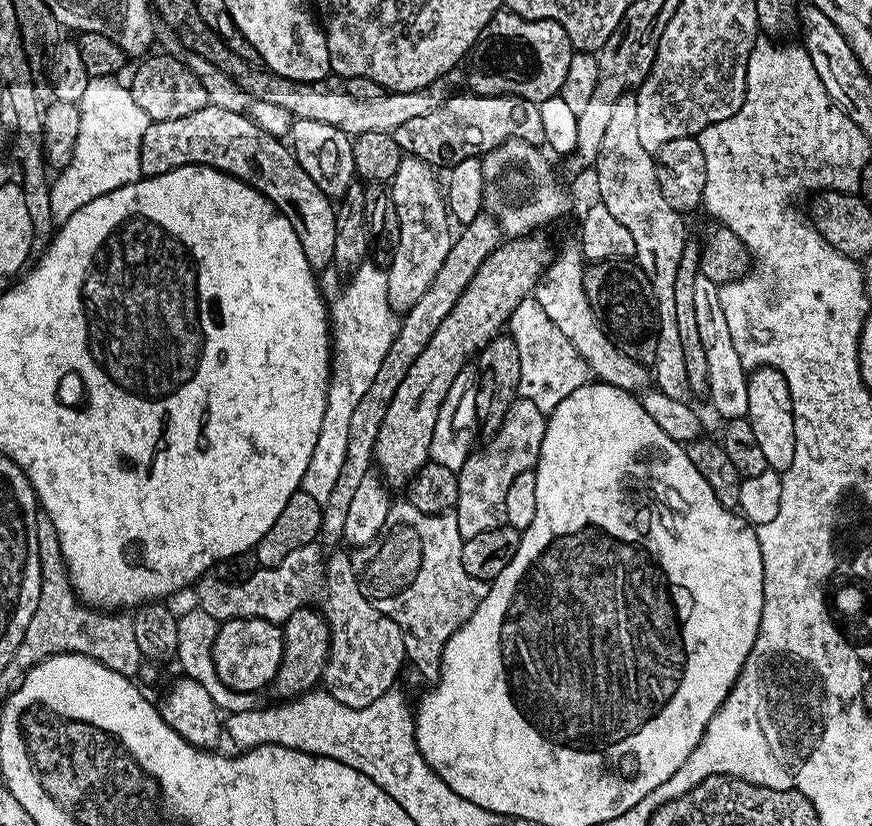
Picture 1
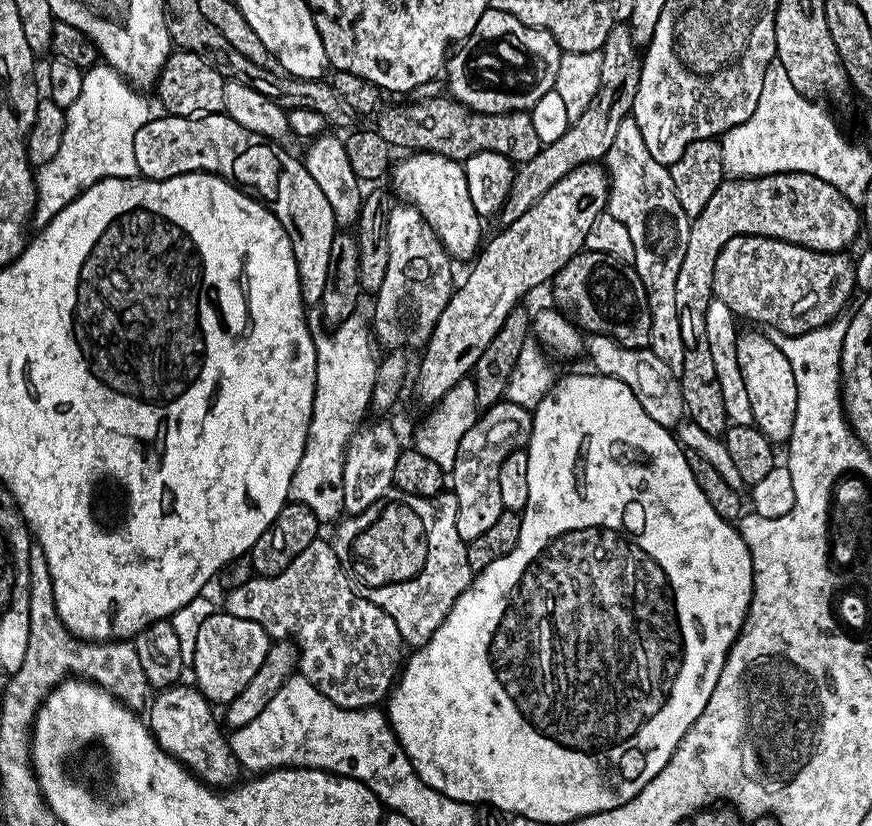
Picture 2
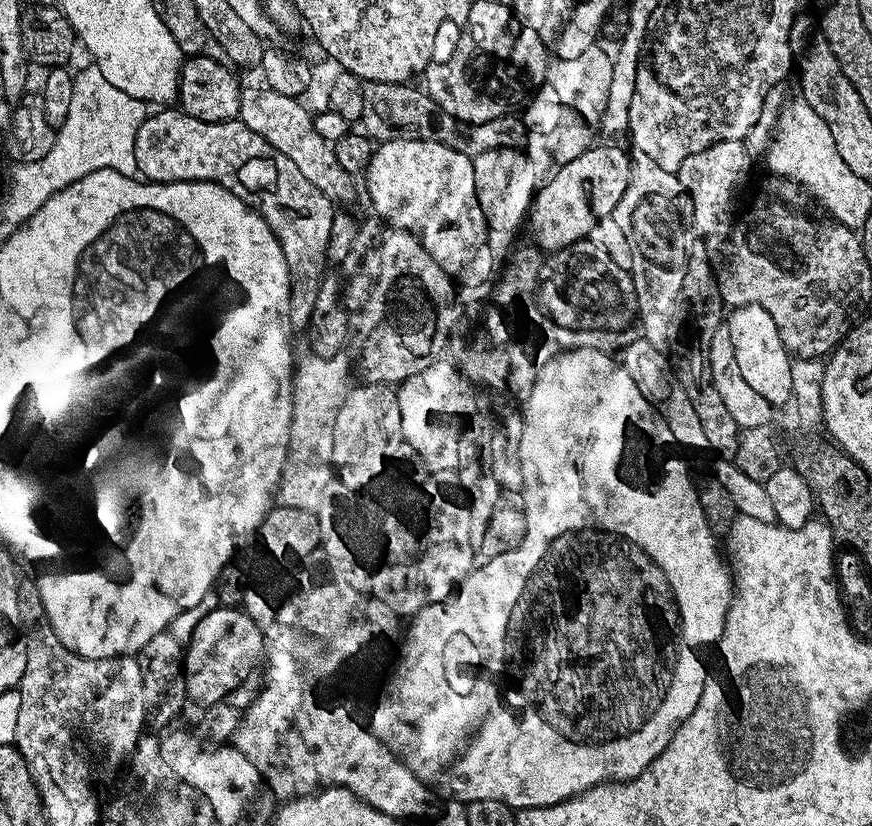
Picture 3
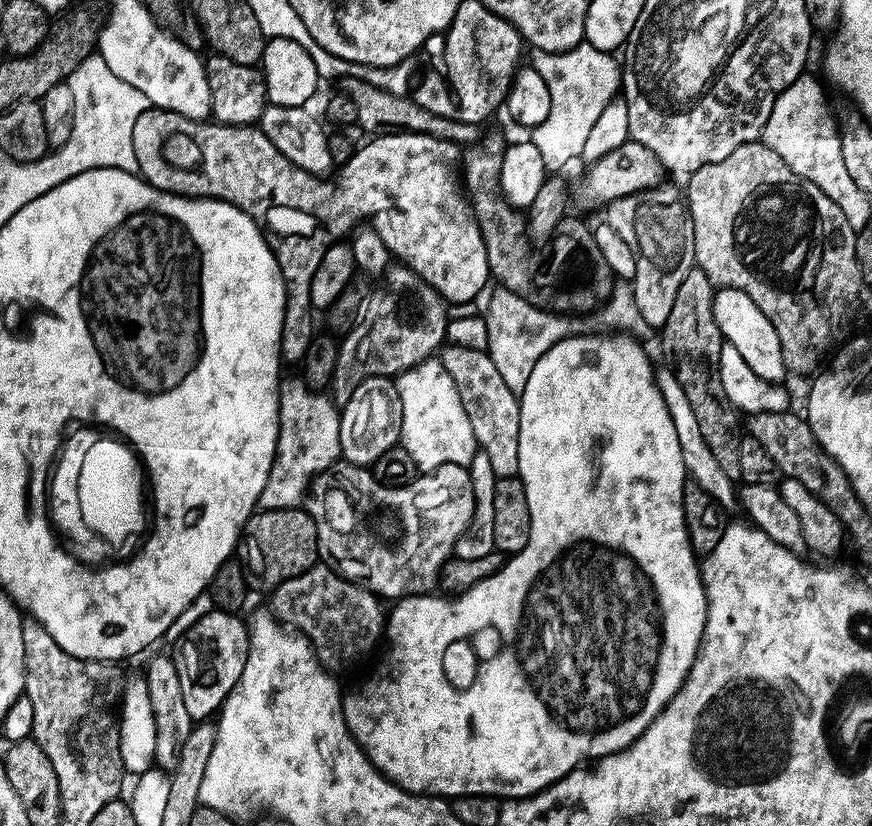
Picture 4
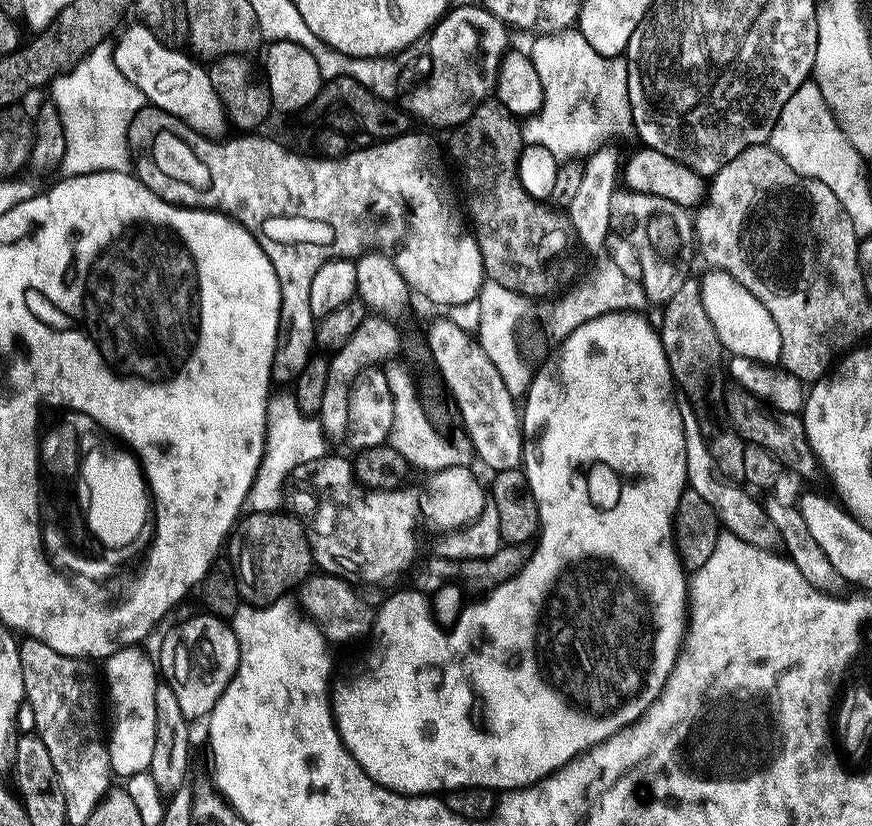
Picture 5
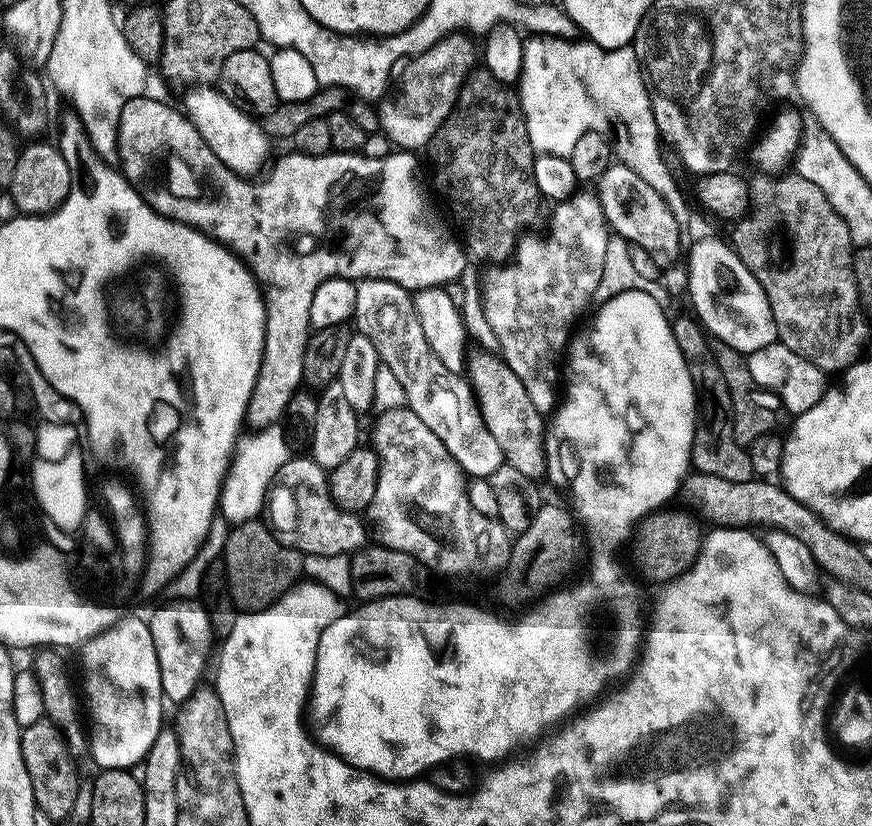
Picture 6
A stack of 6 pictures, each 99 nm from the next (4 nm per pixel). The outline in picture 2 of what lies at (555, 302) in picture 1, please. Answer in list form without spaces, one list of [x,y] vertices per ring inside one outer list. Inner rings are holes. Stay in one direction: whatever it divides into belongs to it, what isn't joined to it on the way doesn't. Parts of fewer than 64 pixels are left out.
[[[592,334],[586,340],[586,356],[592,359],[591,367],[599,375],[613,376],[626,382],[626,386],[634,390],[634,398],[646,402],[650,418],[663,428],[675,429],[685,419],[686,409],[677,373],[672,372],[651,348],[627,348],[610,336]]]

